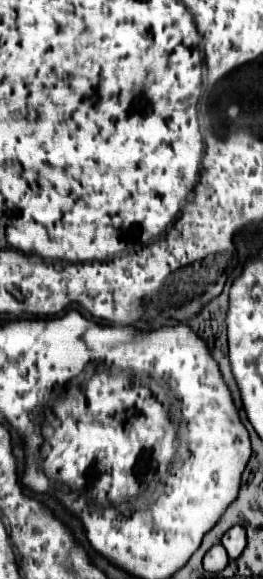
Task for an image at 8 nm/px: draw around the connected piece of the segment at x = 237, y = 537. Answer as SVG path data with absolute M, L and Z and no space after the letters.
M240 524L232 526L224 536L222 536L222 544L228 550L230 558L238 558L246 546L246 532Z

